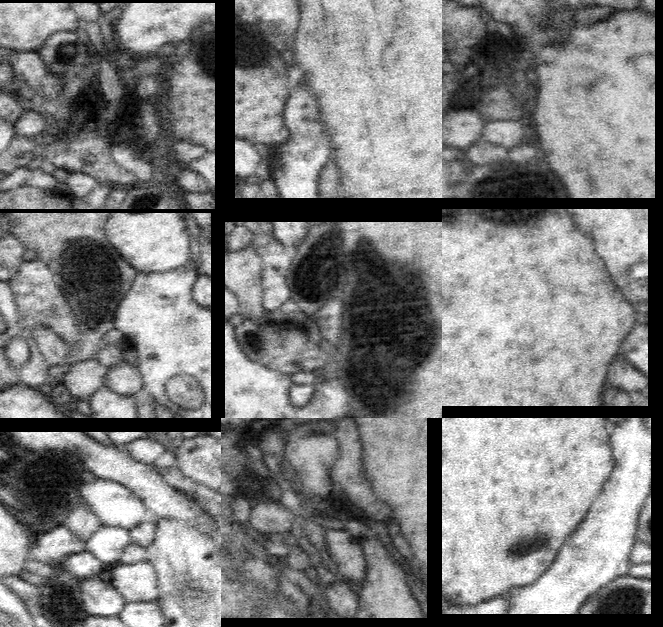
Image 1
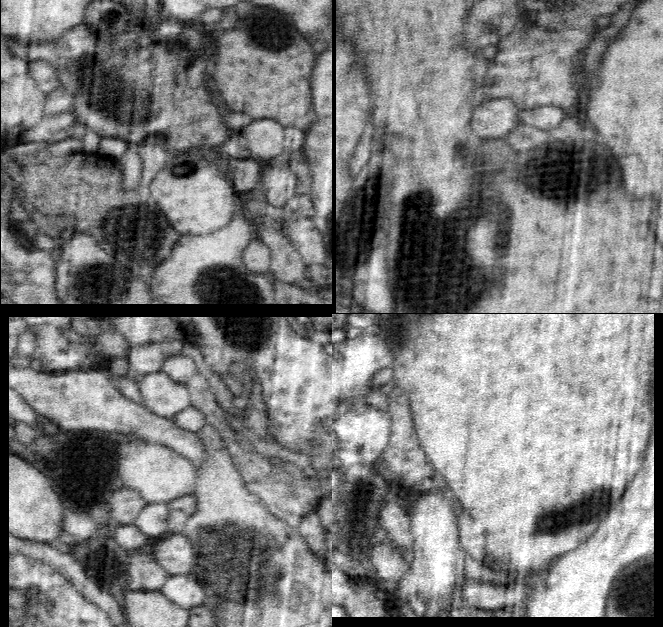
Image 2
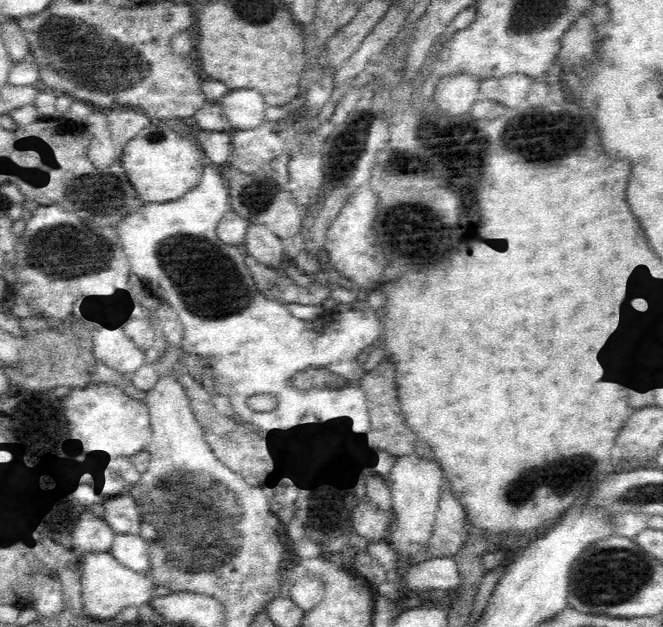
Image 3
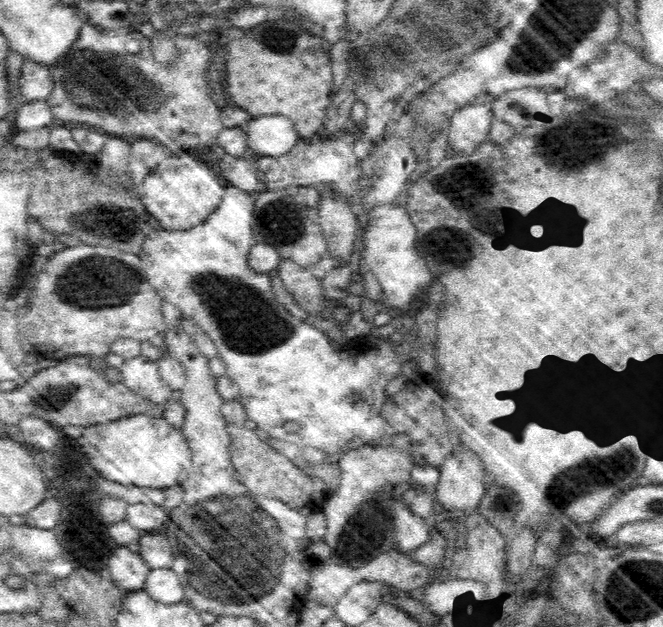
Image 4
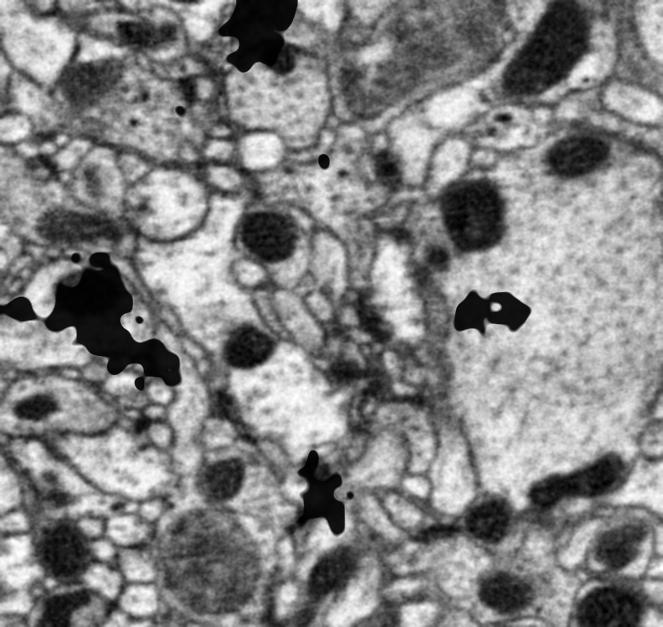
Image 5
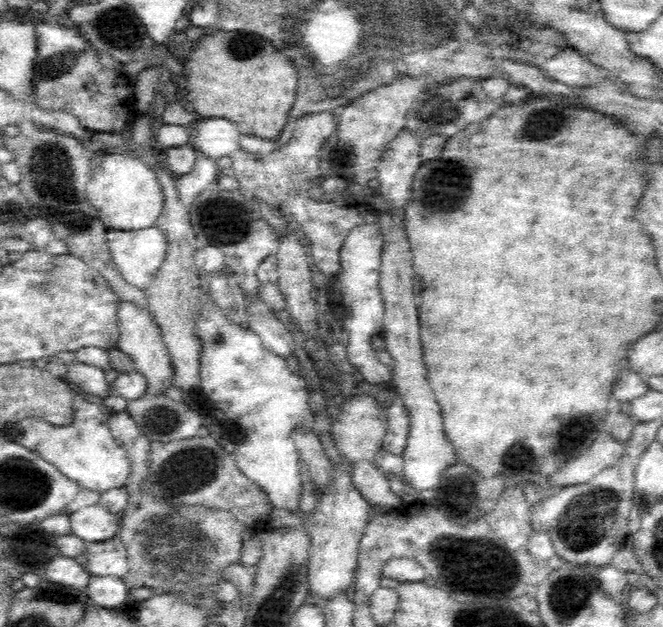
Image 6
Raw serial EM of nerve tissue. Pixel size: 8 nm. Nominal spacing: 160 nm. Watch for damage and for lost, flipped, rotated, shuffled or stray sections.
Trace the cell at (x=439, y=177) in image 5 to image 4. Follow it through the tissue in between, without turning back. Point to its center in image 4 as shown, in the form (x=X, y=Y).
(x=470, y=128)

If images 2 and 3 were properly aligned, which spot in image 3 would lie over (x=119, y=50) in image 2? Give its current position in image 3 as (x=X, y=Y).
(x=97, y=19)

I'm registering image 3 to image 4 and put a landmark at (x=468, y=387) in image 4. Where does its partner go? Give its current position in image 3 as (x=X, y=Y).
(x=434, y=366)

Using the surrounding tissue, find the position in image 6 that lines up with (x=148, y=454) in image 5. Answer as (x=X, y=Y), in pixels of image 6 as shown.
(x=117, y=445)

